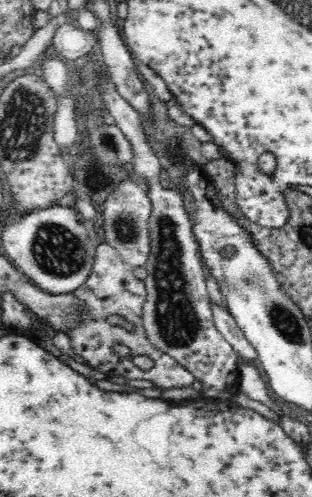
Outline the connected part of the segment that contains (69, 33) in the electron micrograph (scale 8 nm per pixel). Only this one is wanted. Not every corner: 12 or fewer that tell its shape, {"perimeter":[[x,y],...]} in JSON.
{"perimeter":[[76,23],[61,25],[52,38],[70,61],[93,51],[97,35]]}

